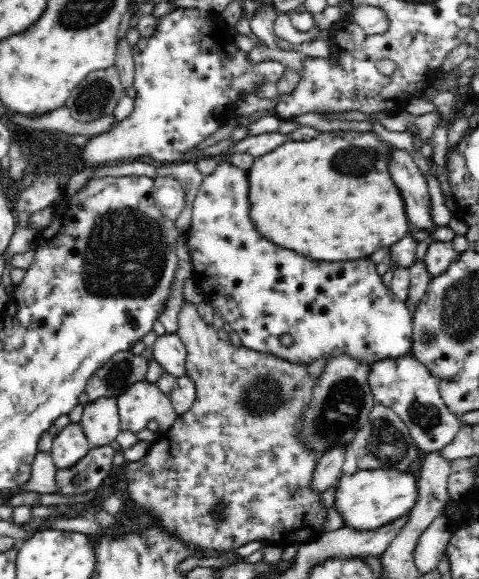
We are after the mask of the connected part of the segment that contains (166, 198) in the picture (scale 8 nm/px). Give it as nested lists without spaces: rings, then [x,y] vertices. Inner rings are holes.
[[[158,176],[153,181],[154,200],[158,208],[161,208],[161,213],[171,221],[177,220],[185,207],[184,187],[173,176]]]

